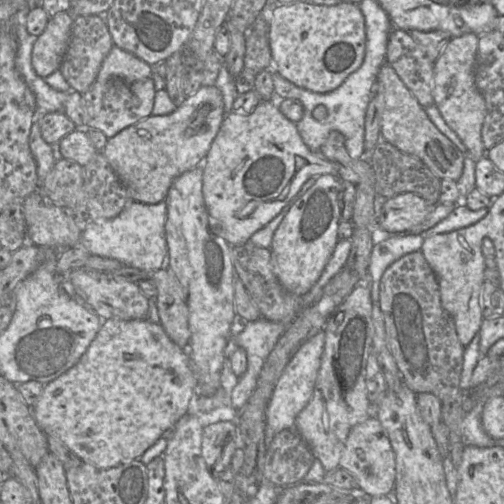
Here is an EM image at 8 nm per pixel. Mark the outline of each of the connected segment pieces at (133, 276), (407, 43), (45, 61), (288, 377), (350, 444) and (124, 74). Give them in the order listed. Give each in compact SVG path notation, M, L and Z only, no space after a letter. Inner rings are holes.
M131 266L105 272L117 281L151 280L157 287L156 305L160 321L168 337L182 349L190 340L189 310L185 291L170 268L145 272Z
M393 28L387 43L386 61L410 90L418 103L426 108L434 104L434 62L410 32Z
M59 12L49 21L38 37L36 37L31 62L41 78L51 75L63 61L71 37L74 16L70 12Z
M325 332L318 334L305 342L291 357L284 368L266 409L265 446L270 445L273 438L282 430L295 428L295 419L298 413L309 402L321 364L324 349Z
M371 414L352 427L340 453L339 467L353 475L363 495L375 497L394 493L395 455L388 435L375 415Z
M114 45L104 59L95 82L105 83L112 78L135 82L151 75L152 67L149 64Z

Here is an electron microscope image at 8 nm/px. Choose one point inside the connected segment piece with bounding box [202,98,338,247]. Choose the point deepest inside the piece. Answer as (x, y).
(258, 162)

